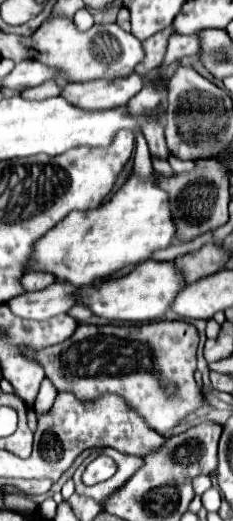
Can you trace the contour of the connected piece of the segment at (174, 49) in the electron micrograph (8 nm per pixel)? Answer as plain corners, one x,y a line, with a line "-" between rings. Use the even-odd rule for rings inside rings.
191,33
191,35
171,35
169,37
169,47
167,47
167,55
163,61
163,67
167,67
171,61
183,59
187,55
197,55
201,51
201,39
199,33

